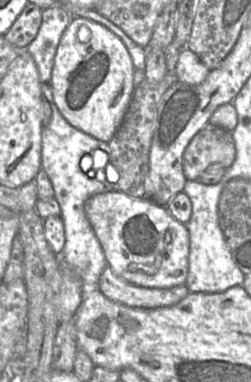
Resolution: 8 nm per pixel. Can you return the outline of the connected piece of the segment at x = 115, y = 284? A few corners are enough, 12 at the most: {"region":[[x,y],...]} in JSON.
{"region":[[109,266],[97,288],[112,301],[142,309],[172,306],[186,285],[146,288],[119,278]]}

